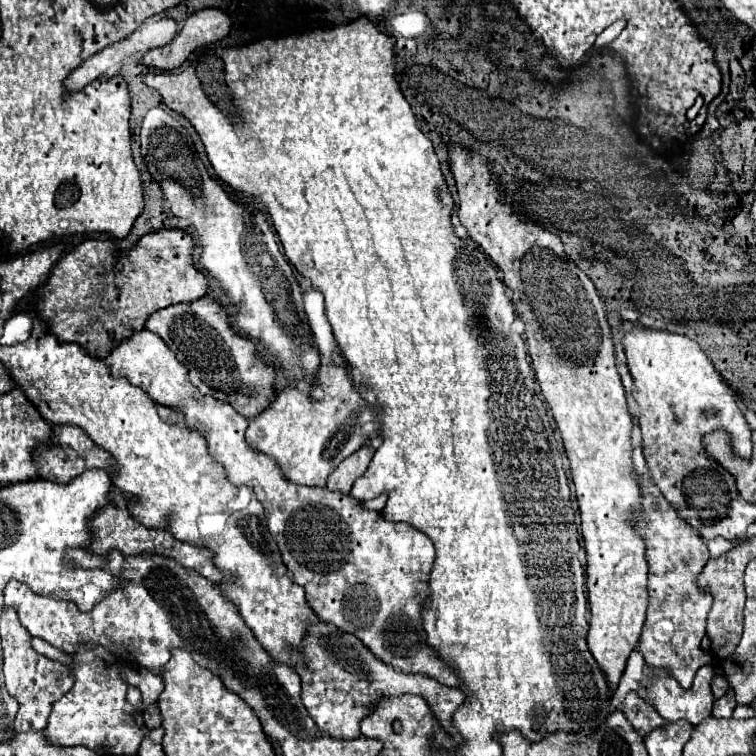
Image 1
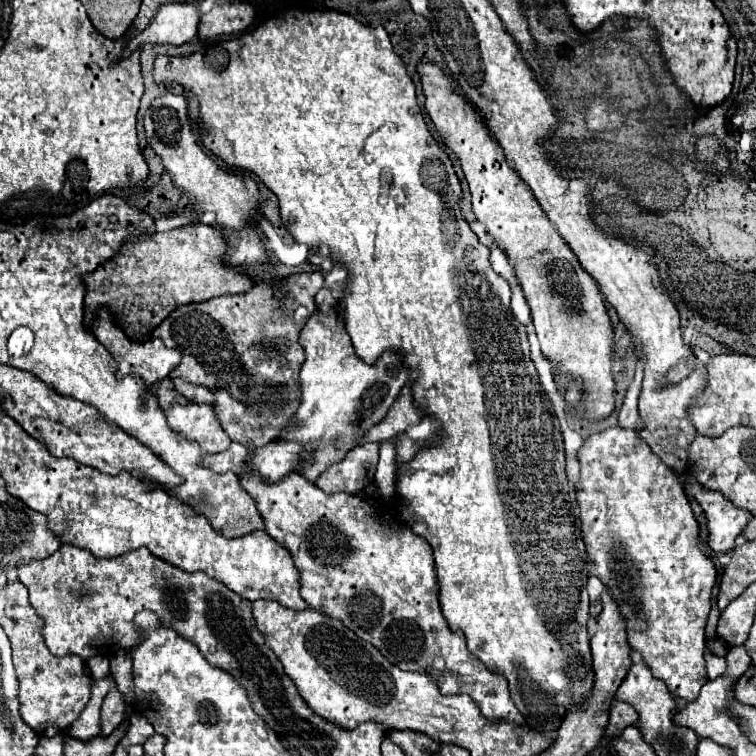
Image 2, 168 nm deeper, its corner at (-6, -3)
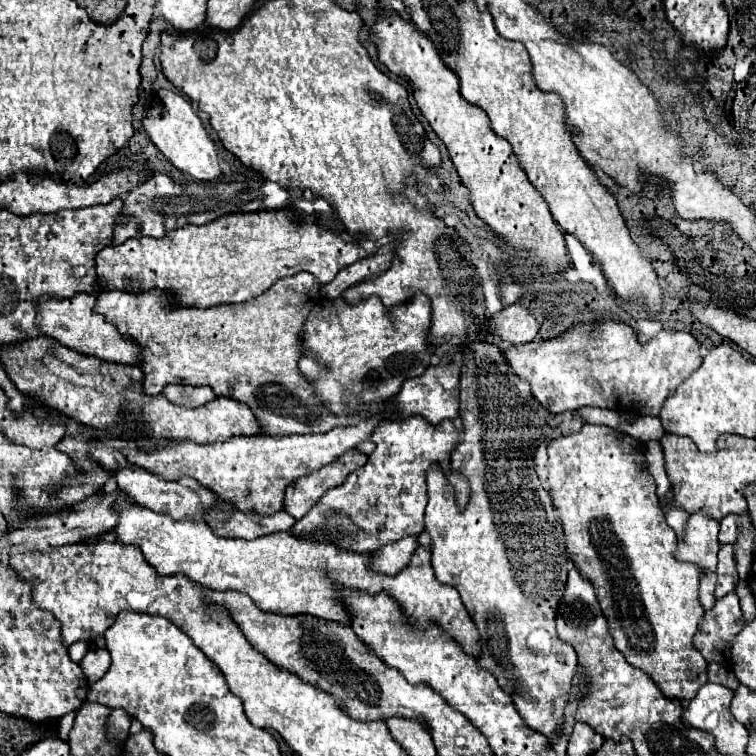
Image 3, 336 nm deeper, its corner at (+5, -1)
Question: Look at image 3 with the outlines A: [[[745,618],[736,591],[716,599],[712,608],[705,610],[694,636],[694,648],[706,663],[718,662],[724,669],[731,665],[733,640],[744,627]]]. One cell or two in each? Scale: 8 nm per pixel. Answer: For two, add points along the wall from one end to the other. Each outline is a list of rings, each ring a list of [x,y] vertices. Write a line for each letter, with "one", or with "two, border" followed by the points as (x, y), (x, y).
A: one

